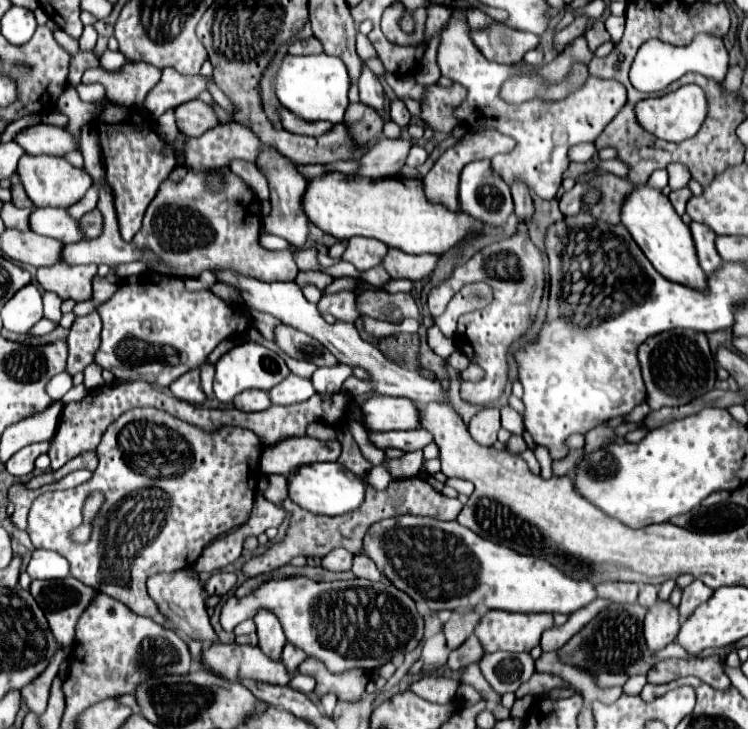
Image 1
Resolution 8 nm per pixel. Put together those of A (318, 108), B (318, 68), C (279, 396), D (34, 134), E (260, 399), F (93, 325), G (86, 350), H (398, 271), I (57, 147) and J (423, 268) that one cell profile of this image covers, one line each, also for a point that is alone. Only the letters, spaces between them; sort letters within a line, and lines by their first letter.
A B
C
D I
E
F G
H J

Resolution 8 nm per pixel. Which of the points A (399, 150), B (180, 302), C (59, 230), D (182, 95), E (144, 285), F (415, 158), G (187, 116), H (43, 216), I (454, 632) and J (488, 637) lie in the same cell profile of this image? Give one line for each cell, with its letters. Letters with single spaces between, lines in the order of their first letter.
A
B E
C H
D
F
G
I
J

